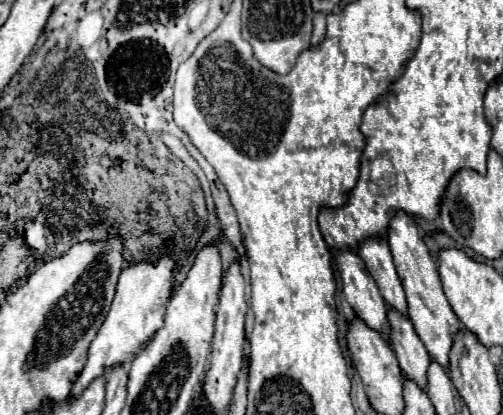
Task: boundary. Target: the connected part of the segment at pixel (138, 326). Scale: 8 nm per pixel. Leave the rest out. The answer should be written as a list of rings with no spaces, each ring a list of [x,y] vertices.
[[[166,247],[166,251],[162,251],[160,259],[156,261],[156,265],[140,263],[140,265],[130,265],[122,271],[118,285],[116,285],[112,307],[96,339],[92,341],[88,349],[88,361],[72,385],[70,399],[76,399],[94,379],[102,377],[108,369],[128,363],[136,353],[140,353],[146,347],[146,343],[162,327],[166,305],[172,293],[172,281],[174,281],[174,259],[172,257],[174,257],[172,247]]]

